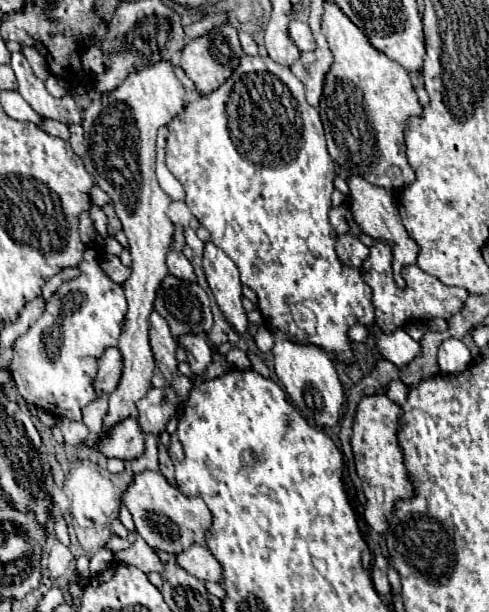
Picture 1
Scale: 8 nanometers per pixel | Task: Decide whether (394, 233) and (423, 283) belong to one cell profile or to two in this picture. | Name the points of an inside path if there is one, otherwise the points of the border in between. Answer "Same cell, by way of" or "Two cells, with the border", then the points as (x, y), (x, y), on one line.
Two cells, with the border (375, 241), (381, 240), (392, 245), (393, 277), (398, 288), (405, 289), (406, 287), (402, 270), (406, 266), (416, 264)

